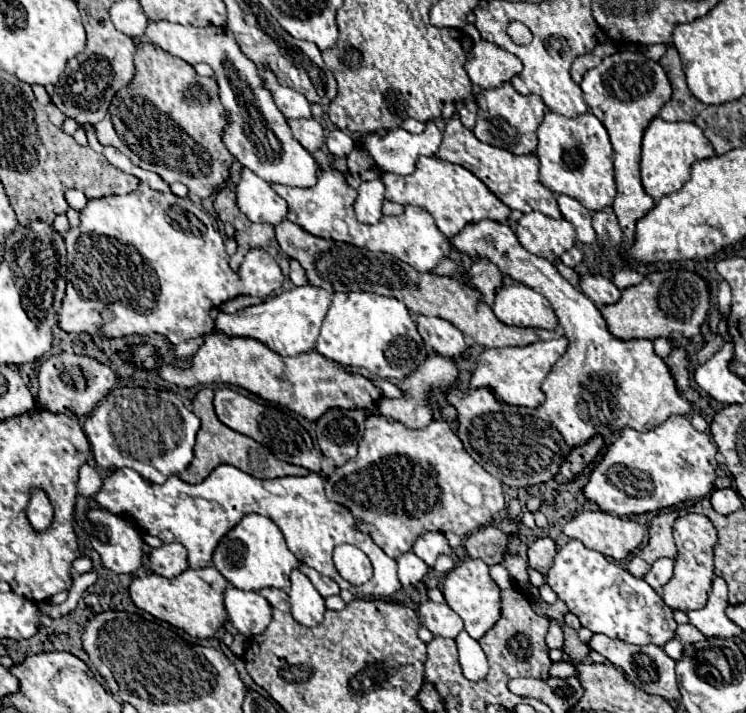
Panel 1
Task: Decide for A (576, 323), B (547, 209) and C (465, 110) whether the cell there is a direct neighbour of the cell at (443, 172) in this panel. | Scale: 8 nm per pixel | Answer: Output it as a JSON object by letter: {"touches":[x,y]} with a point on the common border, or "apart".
{"A":{"touches":[481,220]},"B":{"touches":[478,178]},"C":"apart"}

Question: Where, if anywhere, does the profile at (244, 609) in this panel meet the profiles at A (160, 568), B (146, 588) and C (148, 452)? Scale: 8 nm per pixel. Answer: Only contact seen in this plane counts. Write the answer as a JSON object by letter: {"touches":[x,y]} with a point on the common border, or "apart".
{"A":"apart","B":{"touches":[224,603]},"C":"apart"}

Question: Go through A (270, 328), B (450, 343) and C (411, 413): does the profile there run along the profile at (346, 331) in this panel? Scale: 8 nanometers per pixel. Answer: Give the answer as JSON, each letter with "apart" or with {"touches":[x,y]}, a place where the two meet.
{"A":{"touches":[322,321]},"B":{"touches":[420,333]},"C":{"touches":[412,371]}}

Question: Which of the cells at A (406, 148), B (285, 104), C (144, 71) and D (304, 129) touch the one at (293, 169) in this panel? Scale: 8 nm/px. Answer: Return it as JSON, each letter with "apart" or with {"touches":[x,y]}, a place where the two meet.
{"A":"apart","B":{"touches":[272,95]},"C":{"touches":[226,119]},"D":{"touches":[297,140]}}

